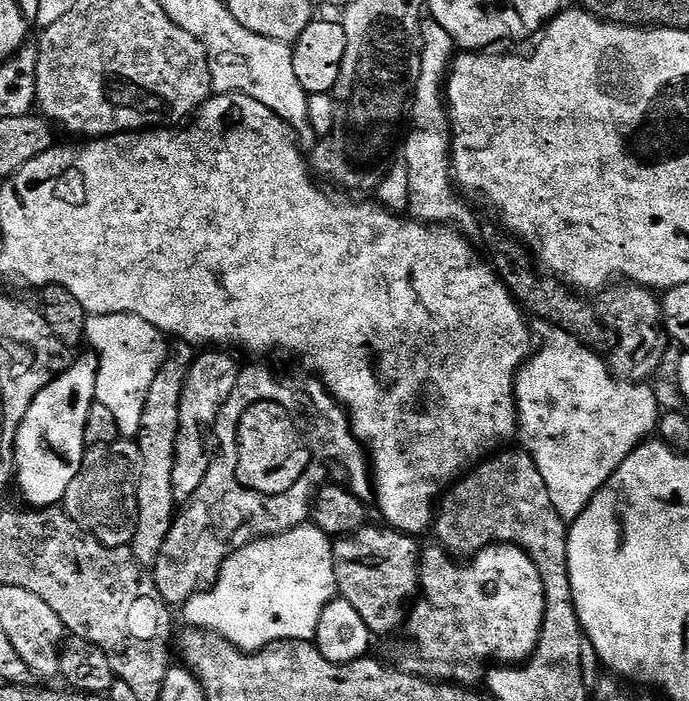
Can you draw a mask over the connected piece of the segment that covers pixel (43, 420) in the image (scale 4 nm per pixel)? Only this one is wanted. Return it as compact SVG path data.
M88 354L85 360L69 363L68 368L45 387L30 402L26 418L22 418L16 435L16 471L14 484L20 487L20 496L29 509L50 508L64 499L74 474L84 461L86 445L86 414L96 398L95 355Z

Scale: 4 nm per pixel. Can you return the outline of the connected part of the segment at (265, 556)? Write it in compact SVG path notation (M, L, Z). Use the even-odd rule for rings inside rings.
M311 522L247 544L221 566L212 587L195 592L182 605L185 625L218 634L244 652L257 652L279 640L315 641L318 618L322 618L322 610L326 610L326 606L337 595L332 545L330 537Z

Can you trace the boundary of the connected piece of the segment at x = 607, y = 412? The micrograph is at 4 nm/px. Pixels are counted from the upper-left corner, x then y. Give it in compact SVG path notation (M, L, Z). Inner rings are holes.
M558 327L548 331L552 332L545 334L544 345L533 351L516 377L518 440L524 443L521 444L523 451L534 458L558 514L565 522L571 522L604 489L604 484L616 473L618 466L626 462L628 455L657 431L662 407L656 401L655 390L647 388L647 383L627 384L630 382L614 374L613 369L605 361L604 365L583 340L577 340Z

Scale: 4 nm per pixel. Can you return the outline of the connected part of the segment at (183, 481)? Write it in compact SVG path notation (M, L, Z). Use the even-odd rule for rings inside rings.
M206 350L199 353L189 370L178 413L178 442L174 454L174 498L178 502L187 502L202 486L202 478L206 478L210 463L210 437L216 427L216 419L220 417L222 406L230 398L237 385L240 369L224 350Z

